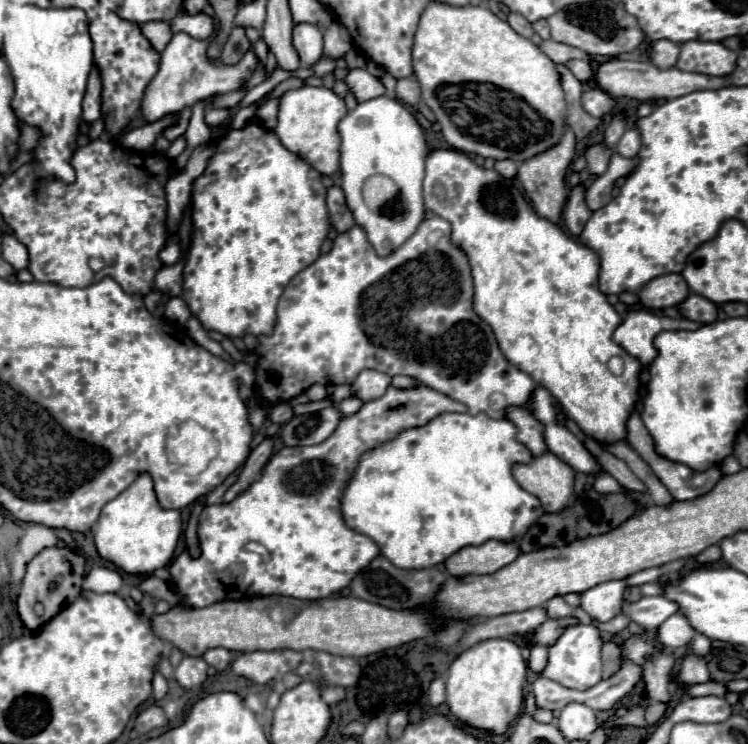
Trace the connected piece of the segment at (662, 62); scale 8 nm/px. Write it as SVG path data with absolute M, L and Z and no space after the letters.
M660 39L652 45L650 61L658 69L672 69L678 61L678 55L680 55L680 45L676 45L672 41L666 41L666 39Z

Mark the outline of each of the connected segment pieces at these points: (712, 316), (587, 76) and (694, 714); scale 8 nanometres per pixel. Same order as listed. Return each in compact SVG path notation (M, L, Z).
M690 293L690 297L678 307L686 319L698 321L698 323L712 323L718 319L718 309L712 301L708 301L702 295Z
M570 61L570 63L566 63L566 65L568 65L568 69L574 73L574 77L576 77L580 83L588 85L588 83L594 79L594 67L592 67L588 61Z
M690 697L680 701L666 721L694 721L694 723L722 723L732 715L732 707L724 697Z

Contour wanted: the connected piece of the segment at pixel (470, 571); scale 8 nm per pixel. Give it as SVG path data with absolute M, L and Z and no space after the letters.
M486 541L478 547L464 547L456 551L444 561L444 567L452 577L496 573L498 569L512 563L518 553L518 543Z

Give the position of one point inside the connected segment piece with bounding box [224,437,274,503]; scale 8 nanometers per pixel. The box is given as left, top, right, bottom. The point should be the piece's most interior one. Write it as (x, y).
(258, 457)

